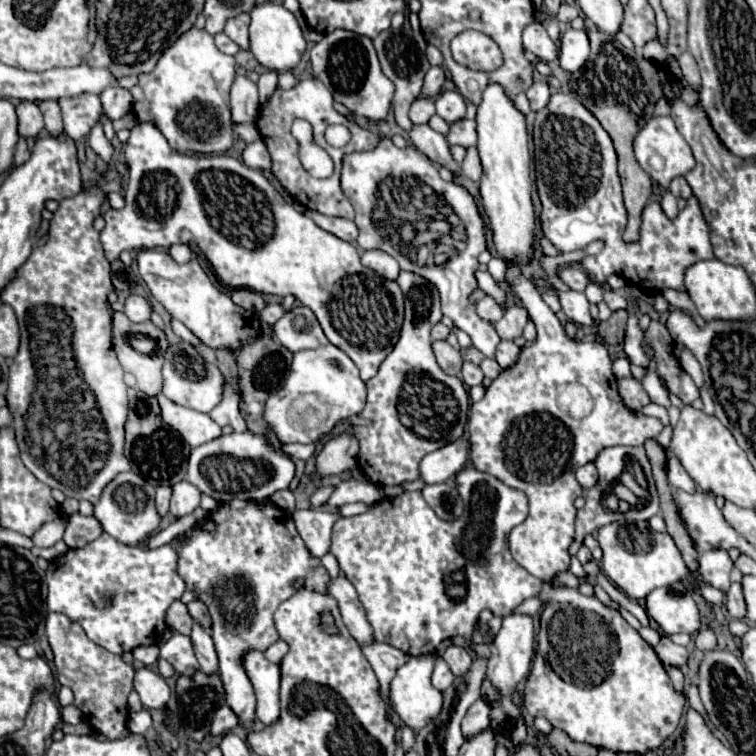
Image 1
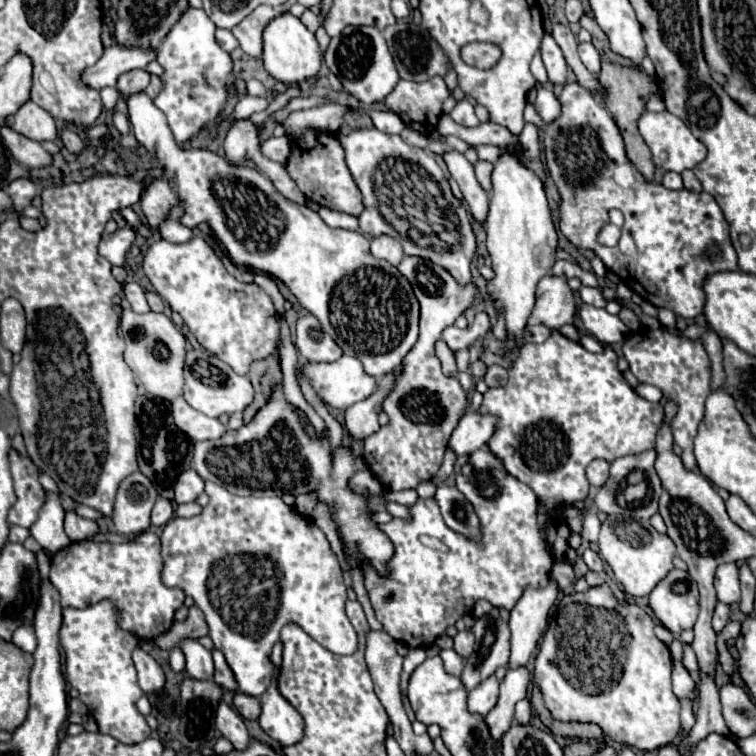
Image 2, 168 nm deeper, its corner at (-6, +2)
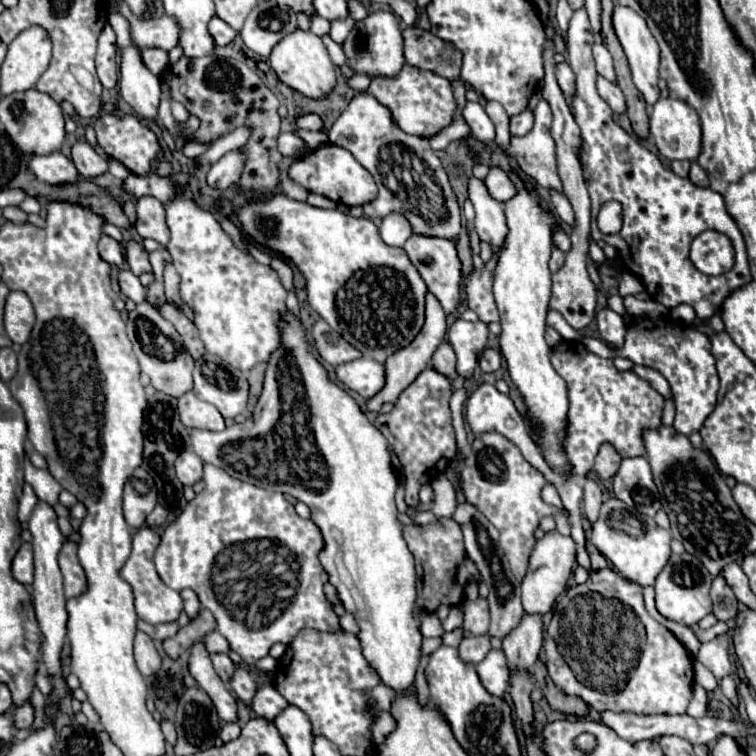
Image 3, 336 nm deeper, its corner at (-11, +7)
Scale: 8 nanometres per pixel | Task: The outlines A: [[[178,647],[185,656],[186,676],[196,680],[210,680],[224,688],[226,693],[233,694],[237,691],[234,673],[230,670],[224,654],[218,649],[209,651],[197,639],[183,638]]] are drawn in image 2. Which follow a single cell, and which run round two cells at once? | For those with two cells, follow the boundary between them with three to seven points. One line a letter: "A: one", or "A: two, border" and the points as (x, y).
A: two, border (211, 651), (211, 660), (214, 667), (213, 680)

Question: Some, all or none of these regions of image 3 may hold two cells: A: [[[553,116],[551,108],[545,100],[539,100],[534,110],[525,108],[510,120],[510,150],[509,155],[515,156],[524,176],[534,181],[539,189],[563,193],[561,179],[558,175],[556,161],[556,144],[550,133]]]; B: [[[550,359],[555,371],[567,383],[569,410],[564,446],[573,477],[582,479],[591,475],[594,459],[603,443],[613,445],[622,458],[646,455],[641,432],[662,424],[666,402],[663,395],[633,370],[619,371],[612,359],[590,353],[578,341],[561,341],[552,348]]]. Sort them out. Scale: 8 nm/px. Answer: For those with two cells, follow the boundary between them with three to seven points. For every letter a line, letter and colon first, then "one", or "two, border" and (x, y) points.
A: two, border (533, 111), (531, 128), (524, 134), (511, 136)
B: one

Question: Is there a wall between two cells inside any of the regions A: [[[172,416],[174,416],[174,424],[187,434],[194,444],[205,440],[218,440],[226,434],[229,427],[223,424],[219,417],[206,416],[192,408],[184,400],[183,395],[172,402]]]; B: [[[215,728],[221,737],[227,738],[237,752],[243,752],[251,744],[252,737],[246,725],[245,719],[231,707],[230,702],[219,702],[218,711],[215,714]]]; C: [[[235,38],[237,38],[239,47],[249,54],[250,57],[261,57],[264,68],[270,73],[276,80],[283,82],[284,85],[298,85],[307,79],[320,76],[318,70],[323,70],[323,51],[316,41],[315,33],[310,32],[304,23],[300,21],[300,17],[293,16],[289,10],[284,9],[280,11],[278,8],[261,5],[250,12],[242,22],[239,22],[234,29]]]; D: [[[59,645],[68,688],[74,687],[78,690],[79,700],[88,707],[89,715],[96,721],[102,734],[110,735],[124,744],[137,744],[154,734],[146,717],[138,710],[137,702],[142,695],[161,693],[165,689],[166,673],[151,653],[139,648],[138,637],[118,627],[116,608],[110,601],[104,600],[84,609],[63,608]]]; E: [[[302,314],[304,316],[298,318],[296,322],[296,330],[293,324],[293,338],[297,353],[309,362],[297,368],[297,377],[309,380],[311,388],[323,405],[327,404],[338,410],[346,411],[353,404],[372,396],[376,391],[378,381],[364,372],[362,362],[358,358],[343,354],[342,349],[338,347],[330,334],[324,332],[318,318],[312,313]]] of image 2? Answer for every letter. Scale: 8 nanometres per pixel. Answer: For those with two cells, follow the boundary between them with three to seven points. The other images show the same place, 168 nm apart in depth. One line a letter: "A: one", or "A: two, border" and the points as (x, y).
A: one
B: one
C: two, border (280, 11), (261, 32), (261, 56)
D: two, border (138, 647), (131, 653), (131, 659), (136, 672), (137, 685), (144, 694)
E: two, border (342, 355), (331, 361), (309, 362)

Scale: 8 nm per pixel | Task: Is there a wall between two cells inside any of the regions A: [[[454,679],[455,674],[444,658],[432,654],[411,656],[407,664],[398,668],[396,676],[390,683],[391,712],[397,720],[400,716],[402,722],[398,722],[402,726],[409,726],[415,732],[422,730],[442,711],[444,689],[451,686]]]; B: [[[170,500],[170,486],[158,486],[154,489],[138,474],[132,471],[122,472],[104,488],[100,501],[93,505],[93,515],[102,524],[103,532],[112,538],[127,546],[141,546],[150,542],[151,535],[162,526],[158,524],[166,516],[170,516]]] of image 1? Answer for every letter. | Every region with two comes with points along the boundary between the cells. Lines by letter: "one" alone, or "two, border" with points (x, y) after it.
A: two, border (437, 656), (434, 660), (430, 680), (442, 693)
B: two, border (155, 489), (153, 497), (154, 507), (156, 513), (162, 519)

